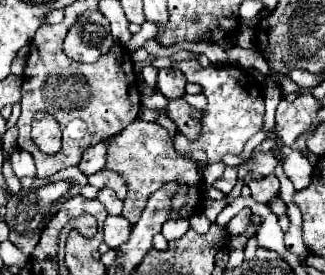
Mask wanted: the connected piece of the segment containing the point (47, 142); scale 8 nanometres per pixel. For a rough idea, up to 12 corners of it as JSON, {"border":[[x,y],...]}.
{"border":[[36,112],[32,140],[44,154],[62,148],[60,124]]}

